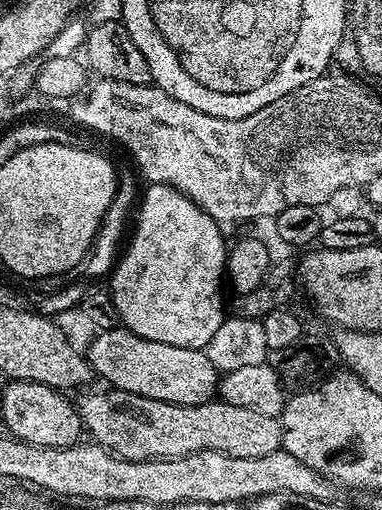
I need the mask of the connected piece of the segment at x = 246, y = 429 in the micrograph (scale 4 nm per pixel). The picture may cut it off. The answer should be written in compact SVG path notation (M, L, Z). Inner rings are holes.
M108 387L106 391L84 391L84 396L77 400L79 416L86 435L122 460L168 460L203 451L235 458L263 458L282 449L282 421L275 416L220 400L185 406L138 396L124 388Z

